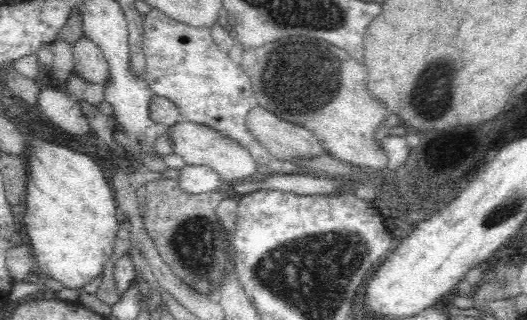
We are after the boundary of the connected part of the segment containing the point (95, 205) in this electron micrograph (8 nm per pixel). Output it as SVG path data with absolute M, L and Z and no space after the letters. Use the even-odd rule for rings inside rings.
M42 126L40 132L30 136L32 140L32 156L28 156L28 182L26 182L26 230L28 238L32 242L34 258L38 262L38 268L42 276L56 280L66 286L66 290L80 290L94 278L102 276L118 236L118 220L116 220L116 198L112 188L108 186L106 178L102 176L102 170L88 154L76 154L70 148L52 144L52 130Z

